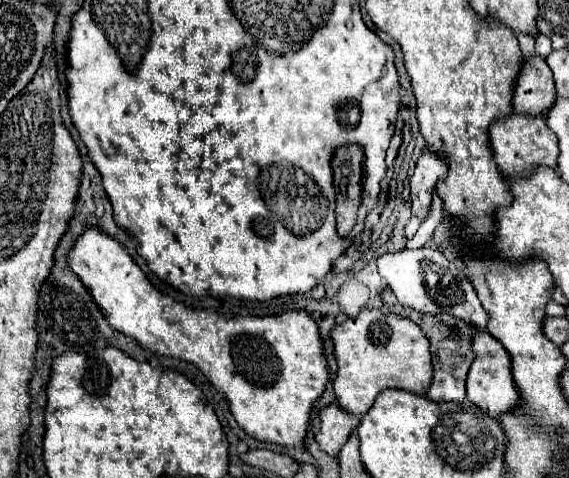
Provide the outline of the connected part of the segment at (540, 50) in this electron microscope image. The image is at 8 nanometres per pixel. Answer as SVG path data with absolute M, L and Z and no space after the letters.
M538 33L538 37L536 37L536 53L542 55L542 57L546 57L550 51L552 51L550 37L544 35L544 33Z

